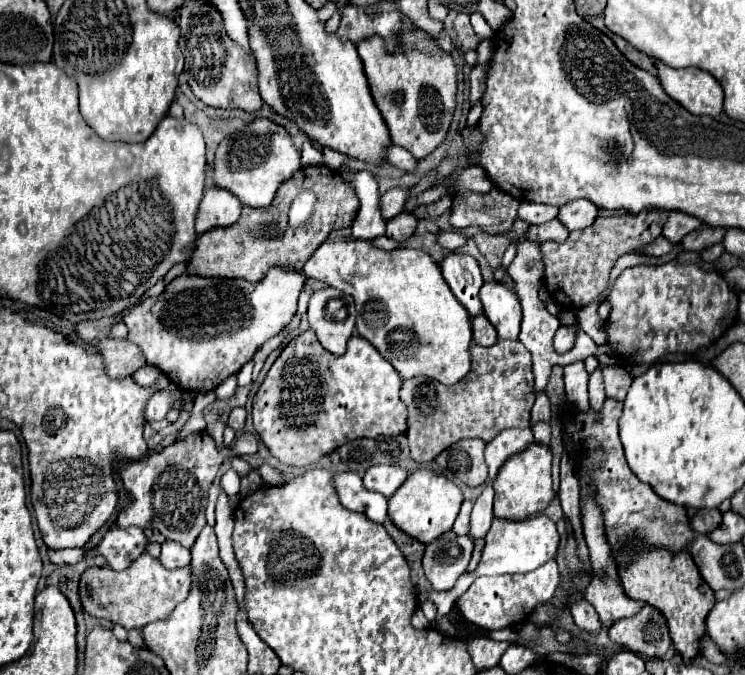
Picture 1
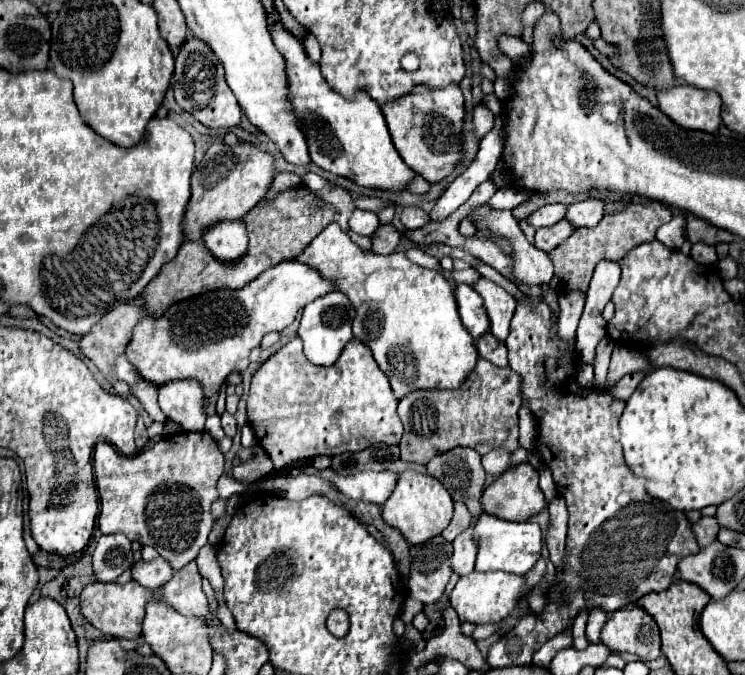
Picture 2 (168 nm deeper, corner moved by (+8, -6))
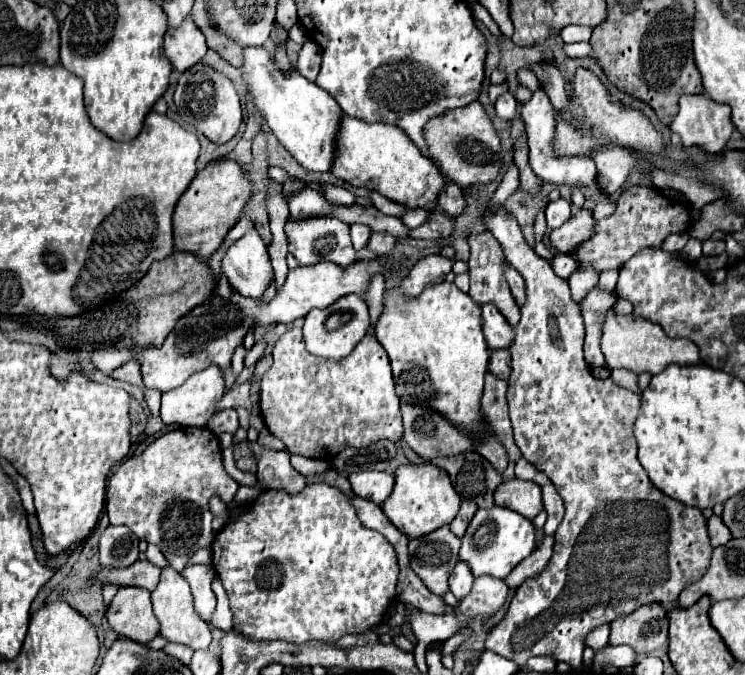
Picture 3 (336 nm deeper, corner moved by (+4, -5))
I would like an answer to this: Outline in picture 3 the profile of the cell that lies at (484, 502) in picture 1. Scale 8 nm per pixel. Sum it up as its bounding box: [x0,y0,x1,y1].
[450,561,474,599]

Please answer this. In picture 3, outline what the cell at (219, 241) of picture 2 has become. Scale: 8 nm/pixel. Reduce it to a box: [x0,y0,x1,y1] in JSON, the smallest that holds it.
[222,229,272,297]

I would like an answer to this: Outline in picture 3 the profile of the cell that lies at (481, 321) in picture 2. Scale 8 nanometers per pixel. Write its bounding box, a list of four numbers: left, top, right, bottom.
[482,303,512,349]

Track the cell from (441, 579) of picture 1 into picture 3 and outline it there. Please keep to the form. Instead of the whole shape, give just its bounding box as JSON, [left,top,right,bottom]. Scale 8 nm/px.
[410,527,460,597]

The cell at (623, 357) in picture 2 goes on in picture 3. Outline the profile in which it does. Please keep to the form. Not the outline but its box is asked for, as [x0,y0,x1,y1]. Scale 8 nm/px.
[610,369,640,393]

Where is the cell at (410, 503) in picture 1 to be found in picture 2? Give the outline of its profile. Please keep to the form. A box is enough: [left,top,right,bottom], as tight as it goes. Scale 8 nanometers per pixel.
[382,470,454,544]

